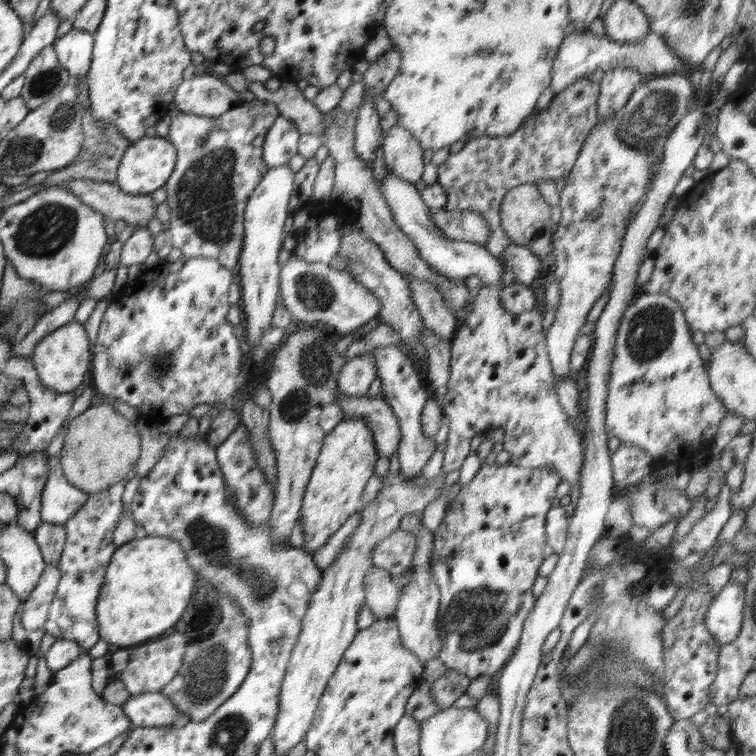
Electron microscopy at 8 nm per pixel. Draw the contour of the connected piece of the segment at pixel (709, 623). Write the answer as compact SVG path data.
M727 583L716 595L705 616L705 627L720 645L728 644L740 632L745 602L744 586Z

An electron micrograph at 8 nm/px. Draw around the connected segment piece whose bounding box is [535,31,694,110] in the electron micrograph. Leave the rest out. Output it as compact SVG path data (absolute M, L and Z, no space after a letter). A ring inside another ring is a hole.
M575 31L562 41L551 68L550 86L540 95L535 109L542 110L547 108L555 95L562 93L562 90L565 90L588 73L612 67L634 68L640 74L643 74L646 79L653 79L672 73L689 73L694 69L692 64L689 64L686 59L681 59L675 53L675 50L664 42L664 38L660 34L651 33L640 43L620 43L609 40L606 35L596 36L590 31Z

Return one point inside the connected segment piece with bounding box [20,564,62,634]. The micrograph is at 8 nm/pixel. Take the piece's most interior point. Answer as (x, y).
(35, 610)

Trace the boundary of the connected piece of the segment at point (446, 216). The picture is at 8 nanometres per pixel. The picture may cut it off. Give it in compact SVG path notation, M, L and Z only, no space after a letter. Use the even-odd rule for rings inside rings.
M444 210L430 213L435 225L442 230L449 241L458 240L484 246L488 239L490 225L480 213L471 210Z

